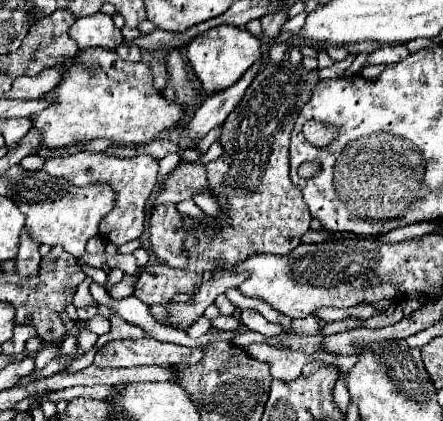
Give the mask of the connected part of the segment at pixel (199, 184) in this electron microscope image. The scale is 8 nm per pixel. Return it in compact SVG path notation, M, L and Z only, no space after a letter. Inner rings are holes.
M180 162L174 170L174 176L166 178L155 205L178 203L192 198L198 190L209 190L205 165L193 162Z

